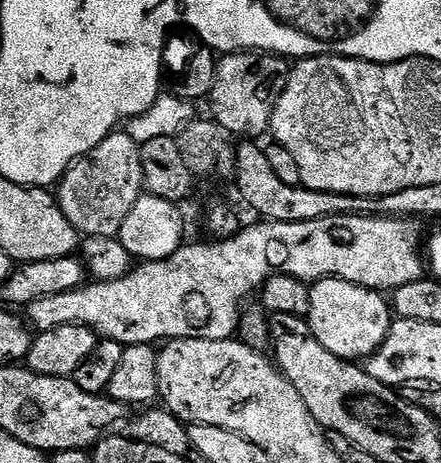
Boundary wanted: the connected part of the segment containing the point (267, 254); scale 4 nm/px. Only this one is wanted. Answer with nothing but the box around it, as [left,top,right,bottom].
[25,215,425,345]

